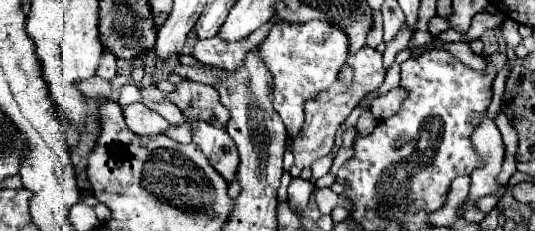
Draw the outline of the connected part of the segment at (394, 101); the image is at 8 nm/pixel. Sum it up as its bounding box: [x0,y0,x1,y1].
[373,86,409,120]

